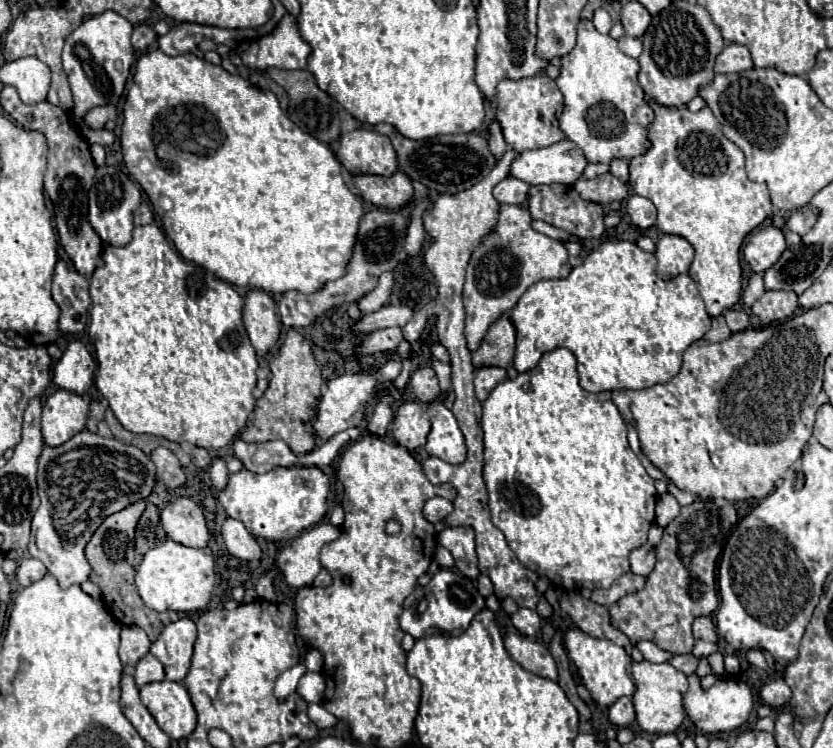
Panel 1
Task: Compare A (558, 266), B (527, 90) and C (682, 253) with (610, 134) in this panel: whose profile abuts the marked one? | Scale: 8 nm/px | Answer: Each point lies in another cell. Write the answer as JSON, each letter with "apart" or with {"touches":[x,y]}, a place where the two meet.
{"A":"apart","B":{"touches":[562,108]},"C":"apart"}

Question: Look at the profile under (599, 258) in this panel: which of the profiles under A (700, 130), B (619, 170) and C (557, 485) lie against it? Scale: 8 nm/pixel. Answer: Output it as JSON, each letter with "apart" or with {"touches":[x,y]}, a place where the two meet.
{"A":{"touches":[700,295]},"B":"apart","C":{"touches":[576,367]}}

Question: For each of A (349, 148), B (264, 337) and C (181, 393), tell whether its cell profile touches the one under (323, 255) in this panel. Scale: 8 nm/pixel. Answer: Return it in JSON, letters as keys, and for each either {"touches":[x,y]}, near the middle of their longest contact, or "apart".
{"A":{"touches":[338,159]},"B":{"touches":[261,289]},"C":{"touches":[192,261]}}

